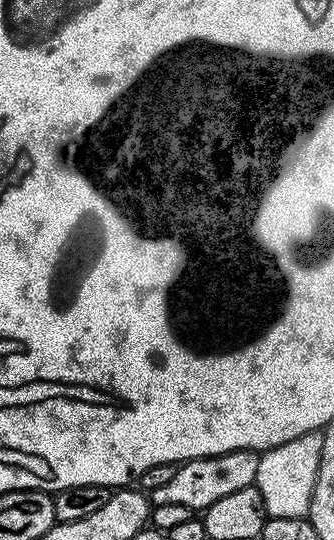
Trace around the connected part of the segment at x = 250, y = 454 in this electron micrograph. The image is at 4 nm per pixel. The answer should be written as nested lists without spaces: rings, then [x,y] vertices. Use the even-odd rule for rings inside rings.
[[[248,448],[224,452],[222,456],[207,456],[204,460],[186,460],[174,471],[178,471],[174,476],[167,477],[151,492],[152,503],[182,504],[194,510],[204,510],[227,494],[256,485],[260,461],[260,455]]]

